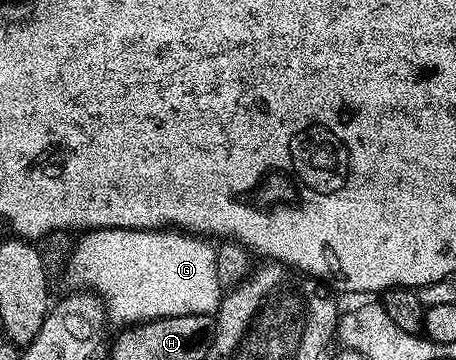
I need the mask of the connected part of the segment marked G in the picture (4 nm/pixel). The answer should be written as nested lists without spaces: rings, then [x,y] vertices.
[[[93,229],[85,232],[83,237],[72,249],[68,277],[84,288],[81,290],[91,291],[102,299],[107,320],[111,324],[113,321],[116,327],[131,327],[145,321],[156,321],[159,317],[212,315],[219,310],[222,288],[215,266],[216,249],[203,236],[155,229]]]

